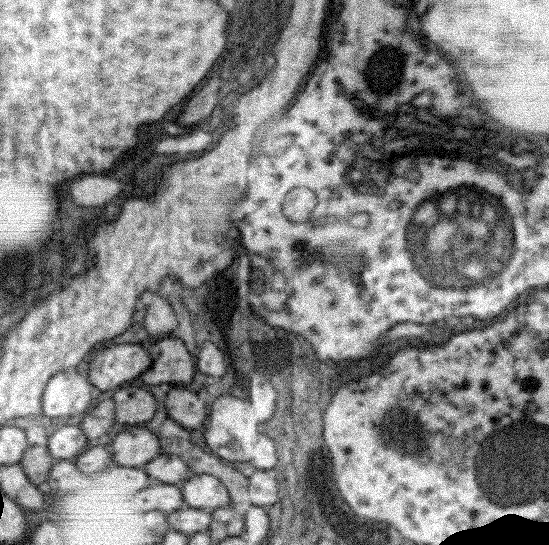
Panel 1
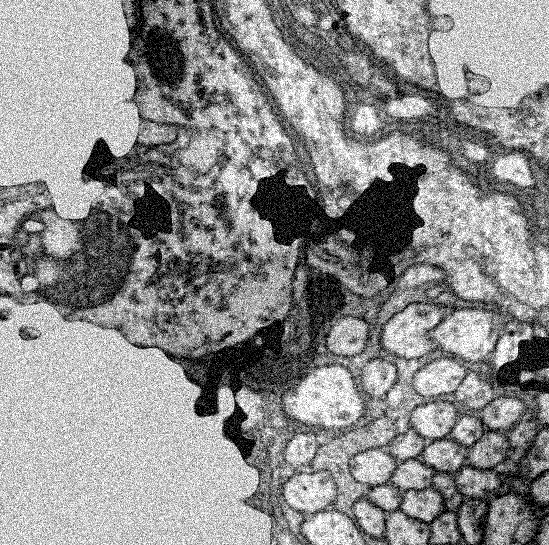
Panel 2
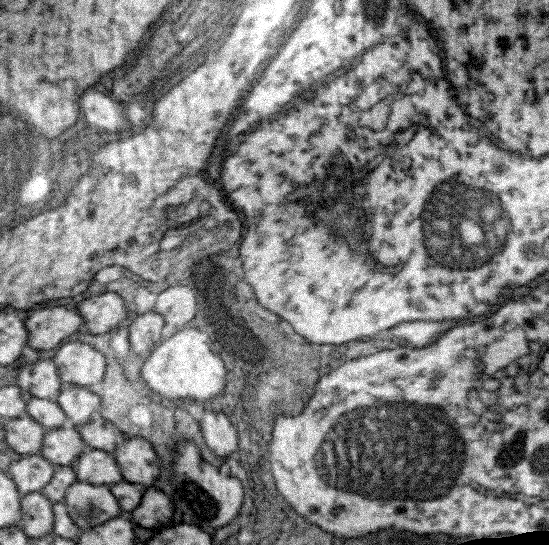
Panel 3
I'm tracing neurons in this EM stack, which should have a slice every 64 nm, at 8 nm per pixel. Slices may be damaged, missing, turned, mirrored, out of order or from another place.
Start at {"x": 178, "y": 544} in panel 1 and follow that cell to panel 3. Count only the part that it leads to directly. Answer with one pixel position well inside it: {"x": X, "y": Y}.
{"x": 109, "y": 542}

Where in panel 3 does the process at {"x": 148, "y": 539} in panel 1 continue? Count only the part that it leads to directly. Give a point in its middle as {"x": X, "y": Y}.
{"x": 90, "y": 505}

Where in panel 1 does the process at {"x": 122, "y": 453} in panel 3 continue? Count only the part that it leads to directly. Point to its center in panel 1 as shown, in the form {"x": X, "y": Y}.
{"x": 203, "y": 491}

